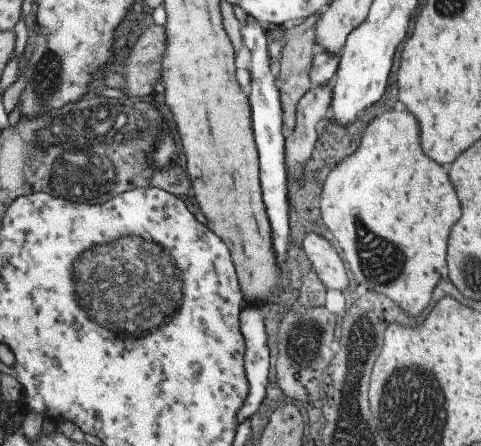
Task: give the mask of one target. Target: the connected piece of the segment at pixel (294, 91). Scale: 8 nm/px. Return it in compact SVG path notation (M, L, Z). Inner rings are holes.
M308 16L300 24L284 31L285 44L280 51L281 59L279 62L278 73L275 77L281 80L279 88L280 108L283 113L283 126L287 130L292 130L295 122L296 106L299 98L309 90L309 70L311 70L312 58L315 46L315 22L317 16Z

